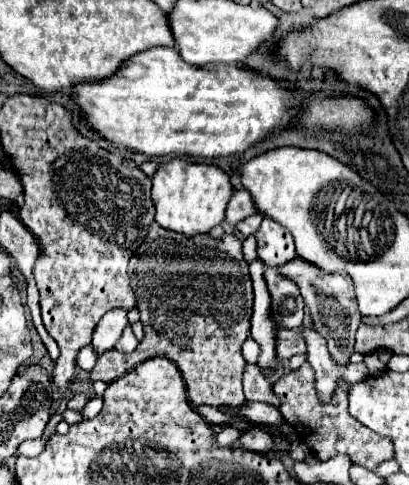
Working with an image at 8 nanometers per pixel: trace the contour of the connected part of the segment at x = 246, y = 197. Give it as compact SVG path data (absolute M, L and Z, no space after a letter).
M238 190L238 192L234 192L234 196L228 202L226 222L236 224L238 220L244 220L244 218L252 216L254 212L256 212L256 206L254 206L254 200L252 200L250 192L248 190Z

